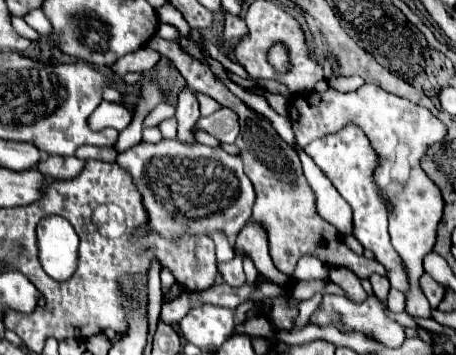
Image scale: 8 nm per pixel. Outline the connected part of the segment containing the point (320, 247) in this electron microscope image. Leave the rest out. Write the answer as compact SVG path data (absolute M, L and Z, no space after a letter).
M151 37L147 41L147 47L169 57L193 91L209 95L217 103L221 103L223 107L229 107L231 111L237 113L241 133L237 135L235 145L241 149L241 159L245 163L245 175L251 179L255 193L257 193L255 207L253 207L253 219L261 221L267 227L269 255L281 273L293 275L293 269L295 269L299 257L305 253L311 253L311 255L317 255L329 267L331 265L349 267L359 279L369 279L369 275L373 275L373 273L379 273L383 277L387 275L385 267L379 265L379 261L365 259L363 255L355 255L349 247L345 247L337 229L331 223L327 223L323 217L319 217L319 213L315 209L315 195L313 195L313 189L309 187L309 183L303 175L299 155L277 135L277 131L273 129L269 119L265 119L257 111L249 109L223 83L215 81L213 71L207 65L203 65L201 61L183 53L175 41Z

